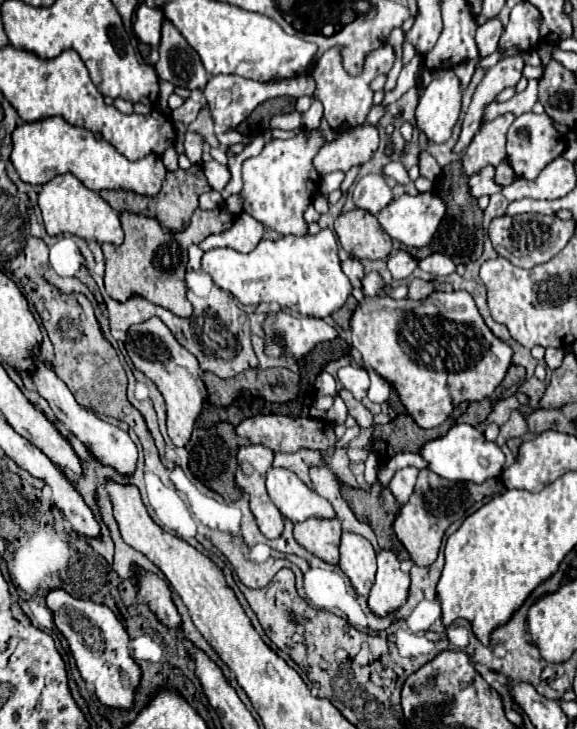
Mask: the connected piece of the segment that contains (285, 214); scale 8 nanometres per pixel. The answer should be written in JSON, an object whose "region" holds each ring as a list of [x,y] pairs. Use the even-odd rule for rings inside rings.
{"region":[[[314,130],[310,132],[310,140],[272,140],[258,156],[244,160],[244,188],[240,192],[240,196],[244,198],[244,212],[280,234],[306,234],[308,224],[304,222],[302,214],[312,202],[314,192],[318,190],[320,176],[312,166],[312,158],[322,144],[324,138],[318,130]]]}

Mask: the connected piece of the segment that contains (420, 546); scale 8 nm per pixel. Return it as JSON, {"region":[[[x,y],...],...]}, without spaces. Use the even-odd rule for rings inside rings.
{"region":[[[420,470],[420,478],[416,482],[416,488],[410,496],[410,500],[406,504],[400,506],[400,512],[394,520],[394,532],[398,536],[398,540],[402,542],[402,546],[408,550],[410,558],[414,564],[418,566],[428,566],[436,560],[438,550],[440,550],[440,542],[442,536],[446,532],[446,528],[460,520],[464,516],[464,512],[478,500],[482,498],[490,498],[496,496],[504,490],[504,484],[500,478],[494,480],[486,480],[482,484],[474,484],[474,482],[450,482],[450,490],[448,490],[448,480],[430,472],[430,470]]]}

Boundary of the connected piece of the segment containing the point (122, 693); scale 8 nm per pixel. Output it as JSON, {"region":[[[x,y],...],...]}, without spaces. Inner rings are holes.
{"region":[[[60,588],[48,592],[46,604],[54,614],[54,624],[70,644],[80,676],[94,684],[98,700],[110,708],[130,710],[134,706],[142,670],[130,654],[128,634],[120,620],[114,616],[114,612],[104,604],[72,598],[68,592]]]}

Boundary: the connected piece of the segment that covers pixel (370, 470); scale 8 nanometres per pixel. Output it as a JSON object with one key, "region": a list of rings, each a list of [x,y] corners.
{"region":[[[370,451],[365,460],[365,479],[369,486],[371,486],[377,479],[377,472],[379,466],[379,459],[375,452]]]}

